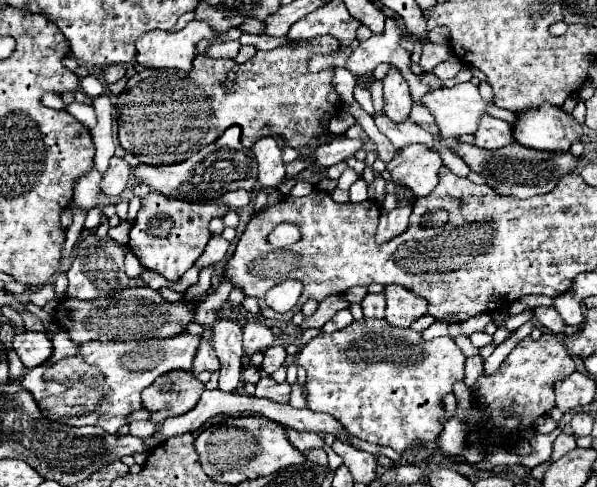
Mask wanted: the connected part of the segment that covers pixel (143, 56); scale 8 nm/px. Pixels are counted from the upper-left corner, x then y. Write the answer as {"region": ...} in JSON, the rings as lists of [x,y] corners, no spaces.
{"region":[[[190,21],[184,29],[180,31],[160,31],[160,29],[154,29],[154,31],[148,31],[144,33],[144,37],[140,37],[140,41],[136,41],[136,61],[144,67],[154,67],[154,69],[180,69],[180,71],[186,71],[192,69],[192,59],[196,55],[196,45],[206,39],[206,41],[218,41],[222,33],[214,31],[206,21]]]}

